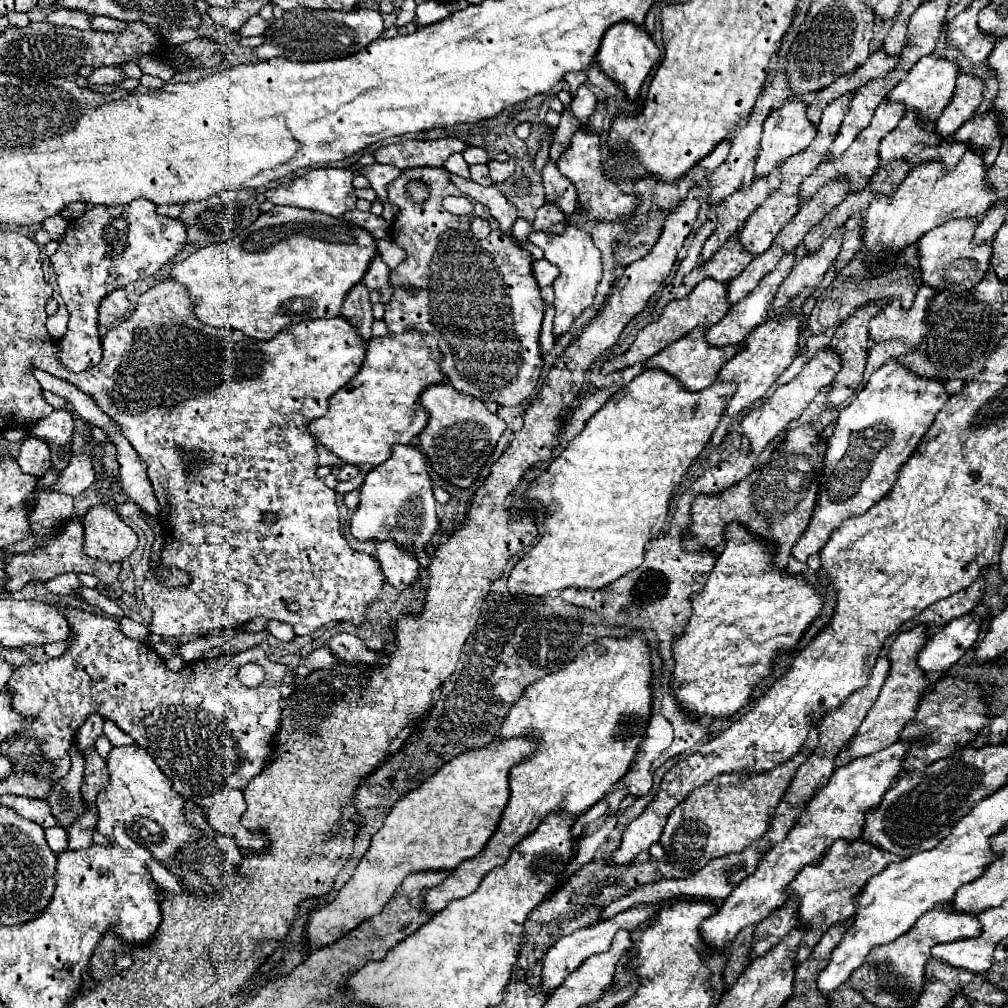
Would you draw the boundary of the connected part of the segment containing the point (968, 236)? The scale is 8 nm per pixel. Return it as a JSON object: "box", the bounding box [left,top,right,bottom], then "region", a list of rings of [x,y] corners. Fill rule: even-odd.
{"box":[918,218,992,294],"region":[[[976,218],[950,220],[948,224],[932,228],[932,232],[926,232],[918,240],[918,260],[920,260],[922,284],[934,288],[934,292],[960,294],[964,290],[970,290],[984,278],[984,274],[990,268],[992,248],[988,244],[982,244],[982,246],[972,244],[974,228],[976,228]]]}

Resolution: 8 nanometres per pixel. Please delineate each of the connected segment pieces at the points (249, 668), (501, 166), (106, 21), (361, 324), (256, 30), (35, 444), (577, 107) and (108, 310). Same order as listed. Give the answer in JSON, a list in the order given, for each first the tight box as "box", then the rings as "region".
[{"box":[240,664,264,686],"region":[[[244,664],[242,666],[242,674],[240,674],[240,682],[244,686],[258,686],[264,680],[264,670],[256,664]]]},{"box":[490,158,516,184],"region":[[[508,158],[506,162],[496,162],[494,164],[494,172],[490,172],[490,178],[494,184],[500,184],[500,182],[506,182],[516,170],[516,158]]]},{"box":[92,16,128,32],"region":[[[96,16],[92,18],[92,30],[98,30],[98,32],[122,32],[128,24],[120,22],[120,20],[114,20],[114,18],[108,18],[108,16]]]},{"box":[342,282,374,340],"region":[[[364,282],[352,286],[352,290],[348,292],[344,306],[342,306],[342,316],[352,322],[352,326],[360,332],[360,336],[364,340],[372,338],[370,326],[374,322],[374,316],[372,316],[370,292],[368,292],[368,288],[364,288]]]},{"box":[240,16,268,38],"region":[[[252,16],[252,18],[248,18],[246,24],[240,28],[240,36],[244,36],[244,38],[246,38],[246,36],[260,36],[260,34],[264,34],[266,26],[268,26],[266,20],[262,20],[260,16]]]},{"box":[16,436,52,478],"region":[[[28,436],[20,444],[20,454],[16,460],[18,460],[22,472],[40,478],[52,466],[52,452],[44,440]]]},{"box":[572,84,596,124],"region":[[[582,84],[576,90],[576,96],[572,100],[572,112],[576,114],[576,118],[580,120],[580,124],[586,124],[588,122],[588,118],[594,112],[594,106],[596,106],[596,96]]]},{"box":[100,288,128,326],"region":[[[120,288],[120,290],[114,290],[110,292],[104,302],[100,304],[100,324],[102,326],[116,326],[124,314],[128,310],[128,298],[126,298],[126,292]]]}]

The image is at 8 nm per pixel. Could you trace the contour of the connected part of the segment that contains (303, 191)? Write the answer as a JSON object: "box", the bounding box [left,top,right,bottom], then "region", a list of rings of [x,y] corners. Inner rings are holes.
{"box":[266,166,360,218],"region":[[[352,166],[352,168],[314,168],[300,178],[294,178],[274,190],[268,190],[266,198],[274,204],[280,204],[280,206],[298,206],[298,208],[308,208],[308,210],[316,210],[316,212],[324,212],[328,216],[340,218],[344,212],[356,208],[356,194],[354,194],[354,186],[352,186],[352,176],[356,170],[360,170],[360,168],[358,166]]]}

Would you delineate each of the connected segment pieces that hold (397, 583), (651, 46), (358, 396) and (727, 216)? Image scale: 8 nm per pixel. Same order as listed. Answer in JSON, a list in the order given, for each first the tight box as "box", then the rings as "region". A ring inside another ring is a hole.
[{"box":[376,540,420,590],"region":[[[376,540],[376,558],[386,574],[386,580],[396,590],[404,590],[418,580],[420,564],[394,540]]]},{"box":[596,20,660,98],"region":[[[628,20],[620,22],[620,24],[614,24],[612,28],[608,28],[608,32],[604,34],[602,38],[602,44],[600,44],[600,50],[596,54],[596,62],[598,66],[612,78],[616,80],[630,98],[636,98],[642,82],[646,80],[650,68],[654,66],[654,62],[660,58],[660,50],[658,46],[654,44],[650,32],[644,28],[644,26],[638,26],[638,24],[632,24]]]},{"box":[308,332,446,466],"region":[[[406,332],[400,336],[372,338],[360,372],[332,394],[328,414],[312,420],[308,432],[346,464],[378,466],[386,462],[392,444],[408,444],[426,426],[426,410],[414,404],[420,402],[420,390],[446,382],[438,358],[438,344],[426,334]]]},{"box":[702,168,780,262],"region":[[[780,168],[774,170],[768,178],[754,180],[750,188],[740,188],[732,196],[724,198],[718,208],[718,226],[714,234],[704,242],[702,248],[702,262],[710,260],[710,256],[724,246],[724,242],[740,230],[740,224],[748,220],[748,216],[772,194],[774,188],[780,186]]]}]

